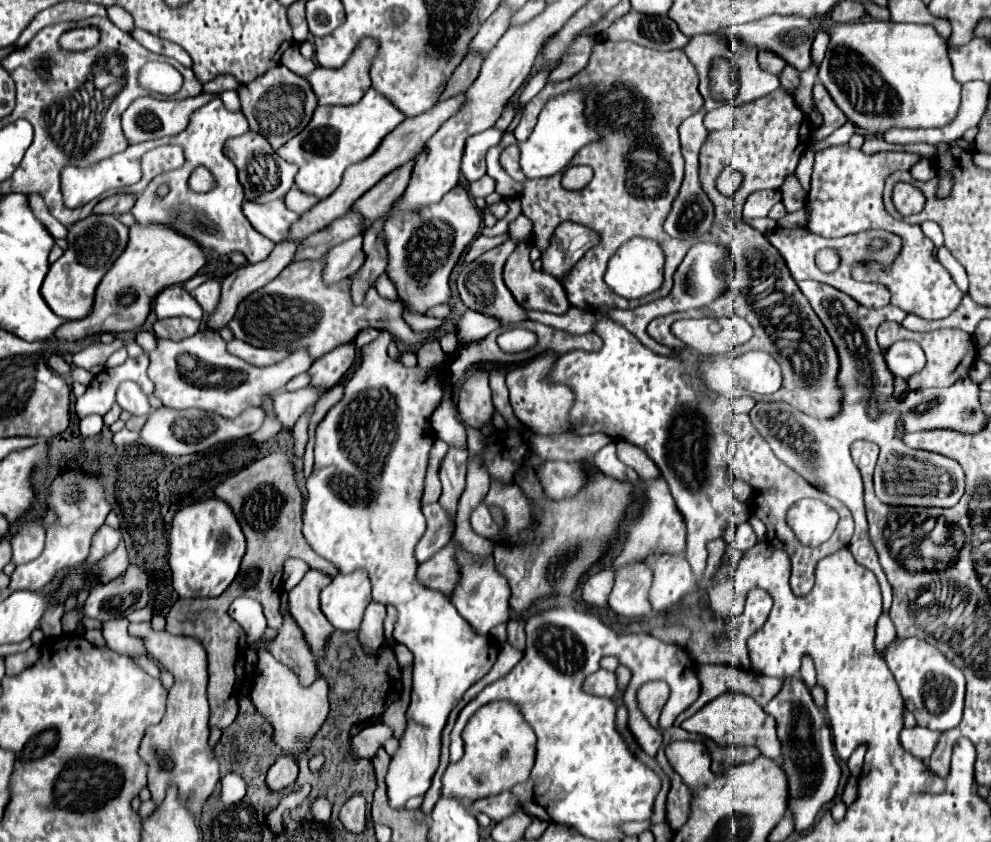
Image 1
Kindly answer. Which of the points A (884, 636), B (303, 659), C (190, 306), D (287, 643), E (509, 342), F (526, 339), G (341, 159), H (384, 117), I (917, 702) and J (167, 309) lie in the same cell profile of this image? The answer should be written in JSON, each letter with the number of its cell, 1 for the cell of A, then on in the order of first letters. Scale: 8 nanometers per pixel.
{"A":1,"B":2,"C":3,"D":2,"E":4,"F":4,"G":5,"H":5,"I":6,"J":3}

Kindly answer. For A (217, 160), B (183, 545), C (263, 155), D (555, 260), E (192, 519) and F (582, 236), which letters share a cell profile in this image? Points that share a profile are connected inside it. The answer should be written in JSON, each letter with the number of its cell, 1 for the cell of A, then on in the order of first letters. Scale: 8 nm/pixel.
{"A":1,"B":2,"C":3,"D":4,"E":2,"F":4}

